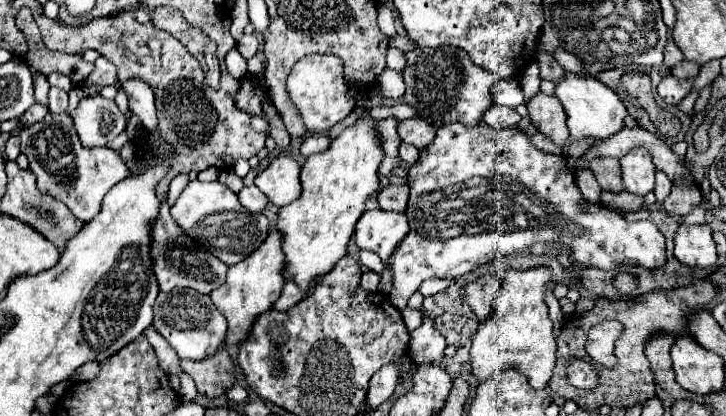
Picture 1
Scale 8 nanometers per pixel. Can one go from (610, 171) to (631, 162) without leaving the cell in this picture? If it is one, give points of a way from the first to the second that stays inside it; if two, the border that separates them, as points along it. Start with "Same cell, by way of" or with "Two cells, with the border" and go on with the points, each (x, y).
Two cells, with the border (619, 160), (621, 165), (623, 188), (625, 188), (625, 191)

